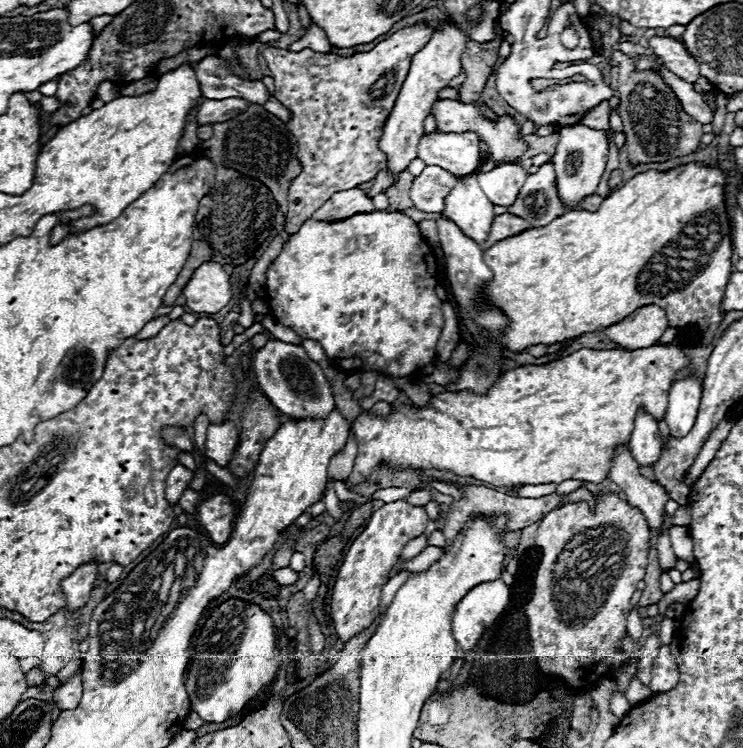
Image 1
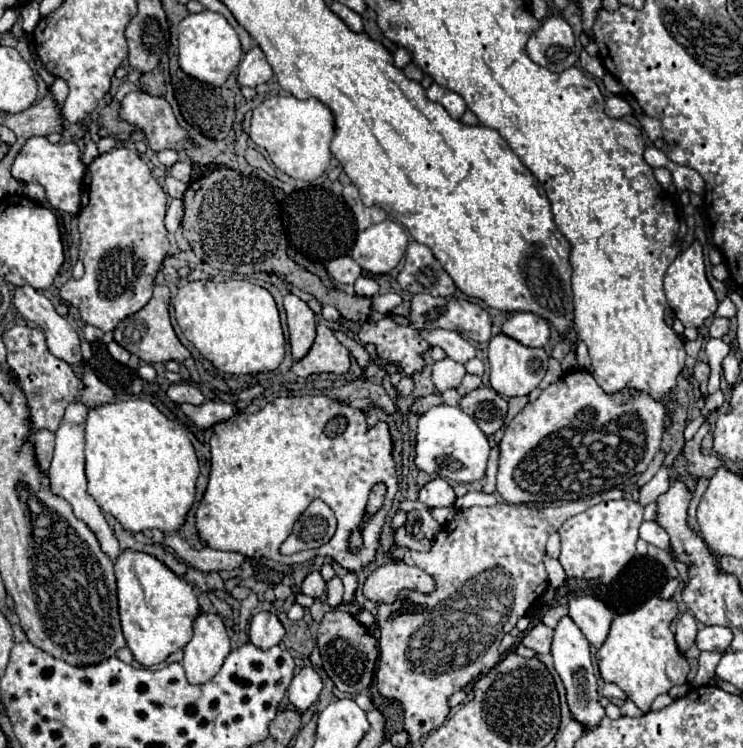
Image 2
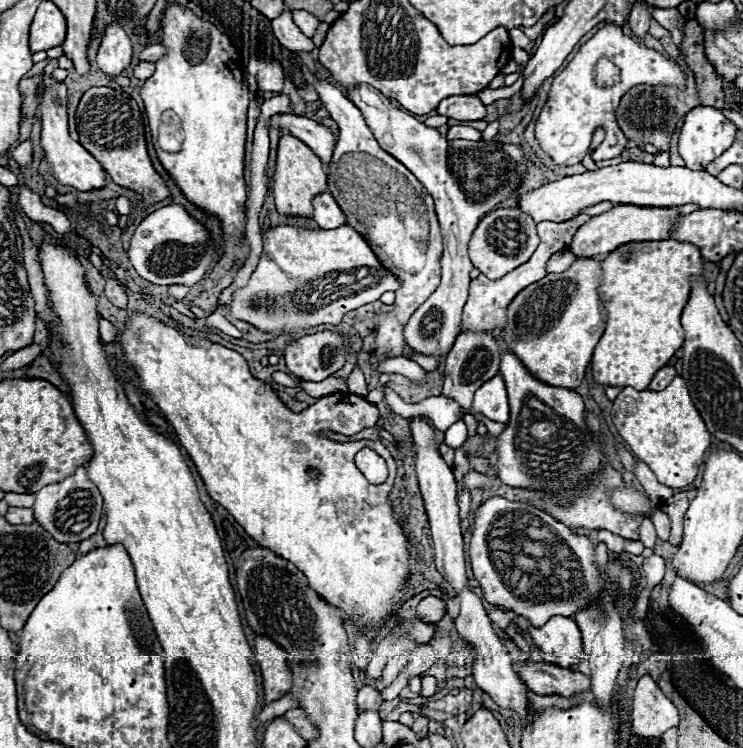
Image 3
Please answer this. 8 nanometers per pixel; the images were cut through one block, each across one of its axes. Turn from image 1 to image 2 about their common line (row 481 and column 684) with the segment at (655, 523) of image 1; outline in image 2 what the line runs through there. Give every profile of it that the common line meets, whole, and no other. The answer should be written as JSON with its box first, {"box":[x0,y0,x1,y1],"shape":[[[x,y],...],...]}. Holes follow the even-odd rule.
{"box":[676,612,698,652],"shape":[[[684,612],[678,620],[676,620],[676,642],[678,642],[678,648],[684,652],[688,646],[694,644],[696,640],[696,632],[698,632],[698,626],[696,626],[696,620],[690,612]]]}

